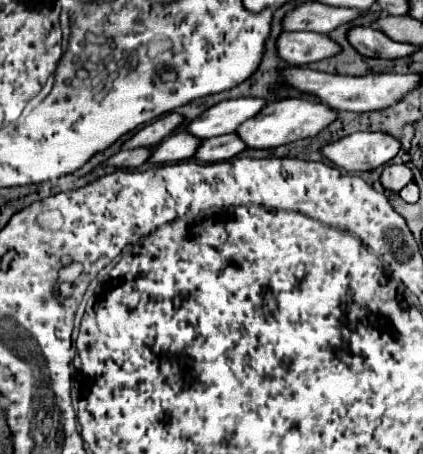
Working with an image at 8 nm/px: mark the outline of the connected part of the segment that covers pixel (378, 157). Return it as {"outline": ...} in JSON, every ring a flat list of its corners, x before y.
{"outline":[[357,132,325,144,319,152,347,172,365,172,387,164,399,152,399,140,385,132]]}

